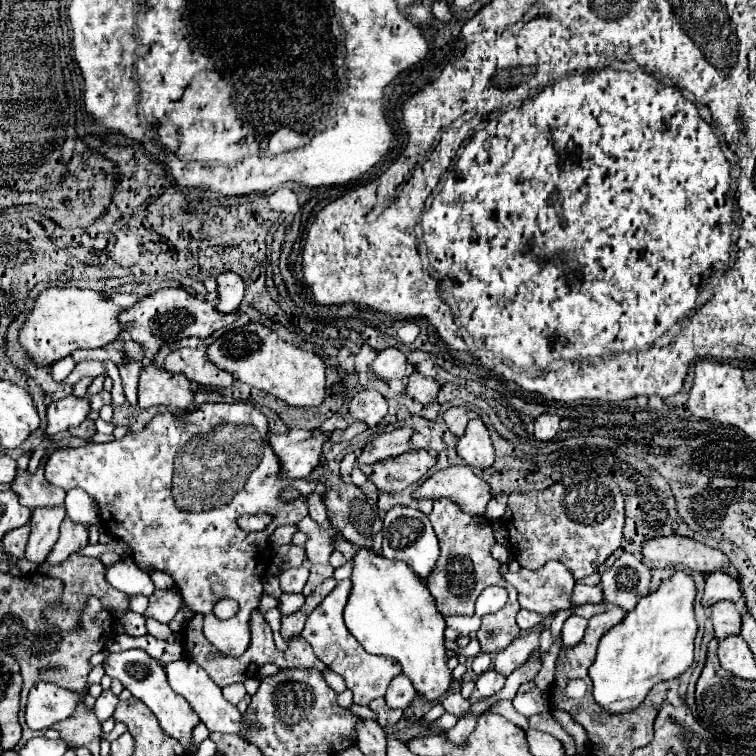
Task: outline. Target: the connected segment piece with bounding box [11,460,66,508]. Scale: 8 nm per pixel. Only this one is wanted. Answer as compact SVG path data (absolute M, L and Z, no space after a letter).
M44 460L38 466L36 474L21 473L11 484L11 489L18 492L20 504L28 508L36 506L60 506L64 504L66 492L54 484L48 484L44 478Z

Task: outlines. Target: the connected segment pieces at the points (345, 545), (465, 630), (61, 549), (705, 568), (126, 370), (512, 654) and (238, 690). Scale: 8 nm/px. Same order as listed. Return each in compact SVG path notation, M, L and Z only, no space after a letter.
M336 536L336 544L334 544L334 550L340 550L340 552L344 554L344 558L346 558L346 560L352 560L352 558L354 558L354 554L356 554L354 546L352 546L348 540L344 540L342 536Z
M454 616L454 618L446 618L446 624L448 628L456 630L458 634L470 634L470 632L476 632L480 628L480 616Z
M64 518L62 526L60 526L60 538L58 538L56 546L52 548L52 552L48 554L46 562L52 566L62 564L72 552L78 552L86 544L88 544L88 530L82 524L76 524L72 520Z
M662 536L656 540L646 540L642 554L648 562L652 562L654 568L662 570L690 568L692 572L730 572L732 568L726 554L684 536Z
M118 362L118 370L120 370L120 376L122 376L122 386L124 386L124 394L126 394L126 400L136 406L136 400L138 400L138 376L140 376L140 368L142 368L142 362Z
M523 631L506 650L502 650L494 656L494 670L508 677L514 670L521 667L529 658L531 651L539 646L539 633Z
M230 684L228 688L222 690L222 694L224 694L224 698L226 698L230 704L236 706L236 704L246 696L246 690L244 690L244 684Z

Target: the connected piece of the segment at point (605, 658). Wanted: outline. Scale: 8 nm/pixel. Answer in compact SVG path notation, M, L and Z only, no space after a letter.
M674 572L656 592L644 596L626 618L608 630L598 646L590 678L594 684L594 700L612 714L632 712L652 686L682 676L694 662L694 580L686 572Z

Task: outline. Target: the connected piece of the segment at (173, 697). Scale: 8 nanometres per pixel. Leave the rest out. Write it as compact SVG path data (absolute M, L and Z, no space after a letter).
M126 650L120 654L110 654L104 660L104 670L110 678L118 678L124 688L132 692L132 696L140 698L154 712L154 716L158 718L158 722L166 734L176 738L186 750L190 748L190 734L192 734L192 728L200 722L200 718L190 708L190 704L168 686L166 674L154 658L150 658L144 650Z

